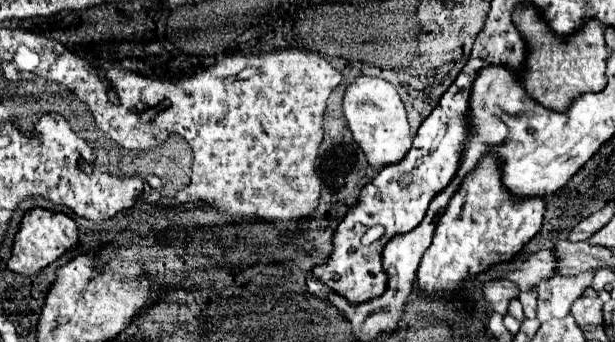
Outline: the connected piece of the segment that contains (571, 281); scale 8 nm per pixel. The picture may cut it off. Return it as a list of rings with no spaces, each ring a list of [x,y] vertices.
[[[577,274],[577,276],[555,276],[551,278],[551,282],[539,284],[537,320],[549,322],[551,318],[565,318],[569,314],[571,304],[591,286],[591,280],[593,274]]]

